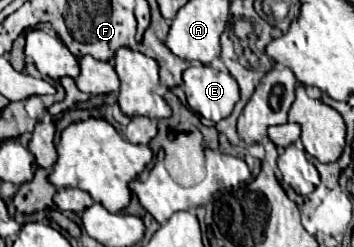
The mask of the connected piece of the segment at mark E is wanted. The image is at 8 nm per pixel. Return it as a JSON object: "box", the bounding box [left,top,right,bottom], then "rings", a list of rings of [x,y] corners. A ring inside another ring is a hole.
{"box":[184,65,240,123],"rings":[[[190,65],[184,71],[184,93],[190,109],[214,123],[228,117],[240,99],[236,79],[210,65]]]}

